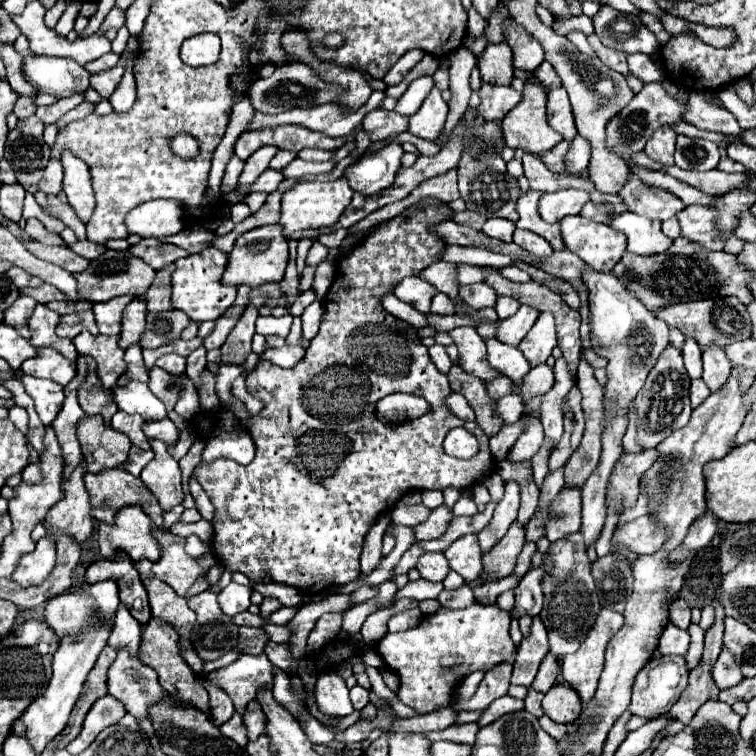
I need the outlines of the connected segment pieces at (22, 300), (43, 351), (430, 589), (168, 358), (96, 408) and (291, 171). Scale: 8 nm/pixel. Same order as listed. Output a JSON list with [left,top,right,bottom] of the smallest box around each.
[[4,296,36,338],[20,348,76,386],[392,578,444,602],[156,352,186,376],[78,356,118,424],[280,158,334,178]]

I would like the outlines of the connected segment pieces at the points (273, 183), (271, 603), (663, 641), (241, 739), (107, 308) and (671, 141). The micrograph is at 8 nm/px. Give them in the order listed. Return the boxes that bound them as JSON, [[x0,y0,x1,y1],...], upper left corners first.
[[246,168,284,194],[260,598,282,620],[658,622,690,656],[220,712,248,748],[94,296,132,336],[646,126,676,164]]

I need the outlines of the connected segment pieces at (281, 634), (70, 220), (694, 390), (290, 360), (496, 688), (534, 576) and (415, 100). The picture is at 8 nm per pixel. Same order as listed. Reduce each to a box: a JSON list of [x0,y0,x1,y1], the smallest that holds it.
[[262,624,290,643],[48,196,86,240],[690,380,710,408],[260,344,304,368],[452,662,512,712],[514,566,544,616],[396,76,432,116]]

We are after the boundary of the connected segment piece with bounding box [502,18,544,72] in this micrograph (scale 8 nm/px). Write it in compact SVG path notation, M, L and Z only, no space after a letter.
M512 18L504 20L504 42L510 44L514 54L514 66L520 70L534 72L544 62L544 52L538 40L534 40L520 24L516 24Z

